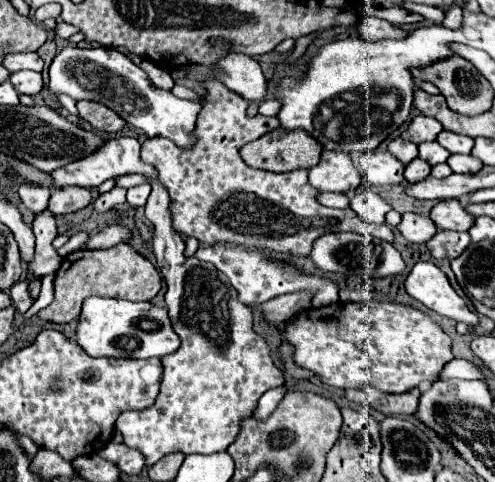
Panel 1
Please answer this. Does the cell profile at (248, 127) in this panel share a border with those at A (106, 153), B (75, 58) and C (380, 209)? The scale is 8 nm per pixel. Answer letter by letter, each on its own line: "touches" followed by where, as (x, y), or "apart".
A: touches (166, 189)
B: touches (195, 133)
C: touches (363, 219)

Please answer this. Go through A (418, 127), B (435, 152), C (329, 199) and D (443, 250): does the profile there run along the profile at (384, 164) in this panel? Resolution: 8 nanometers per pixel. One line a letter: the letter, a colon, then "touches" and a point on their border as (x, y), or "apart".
A: apart
B: apart
C: apart
D: apart

